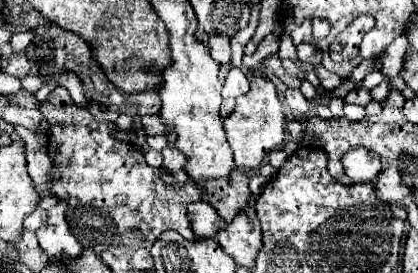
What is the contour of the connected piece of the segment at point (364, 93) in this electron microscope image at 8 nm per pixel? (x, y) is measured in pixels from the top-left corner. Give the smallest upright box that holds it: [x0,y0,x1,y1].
[345,89,371,107]

